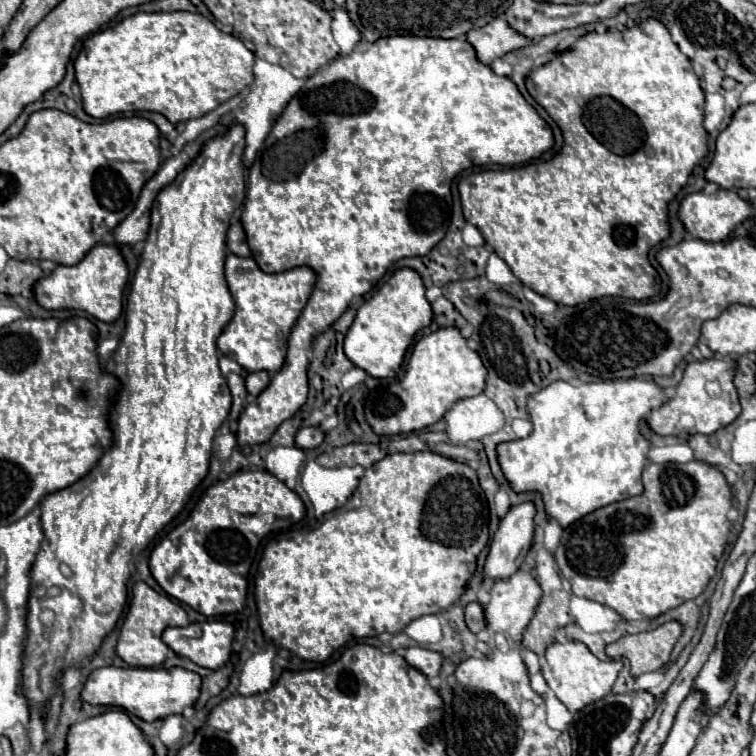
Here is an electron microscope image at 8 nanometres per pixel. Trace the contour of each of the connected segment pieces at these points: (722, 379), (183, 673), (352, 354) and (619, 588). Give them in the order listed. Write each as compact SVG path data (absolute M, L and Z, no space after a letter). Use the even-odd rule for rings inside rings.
M727 358L727 360L703 360L703 362L691 362L687 364L683 378L675 390L675 396L671 400L667 400L661 408L653 410L647 418L647 426L649 430L653 430L659 436L677 436L679 430L679 420L687 414L689 418L693 418L693 426L687 428L687 434L715 434L719 428L731 424L739 414L741 414L741 404L737 398L737 390L733 386L733 374L735 374L735 360ZM707 382L719 382L721 386L721 394L719 398L711 398L707 392Z
M105 666L97 668L89 674L83 690L81 700L89 704L103 704L103 706L121 706L129 714L145 720L155 722L169 714L181 714L183 708L193 706L201 688L201 676L189 672L185 668L115 668Z
M399 268L393 276L359 308L353 326L345 336L347 358L375 378L393 378L403 364L405 352L417 330L433 320L431 304L425 298L421 276L413 268Z
M703 462L647 464L645 470L643 470L643 486L645 486L643 494L627 498L627 500L621 500L621 502L615 502L615 504L609 504L609 506L603 506L603 508L599 508L599 510L583 516L581 520L577 520L569 528L565 528L563 536L561 536L561 542L559 542L559 548L555 552L555 560L559 564L561 576L571 584L575 596L589 598L589 600L595 600L595 602L599 602L603 606L609 606L609 608L613 608L627 622L655 618L655 616L659 616L659 614L663 614L663 612L667 612L671 608L681 606L683 602L687 602L691 598L697 598L705 590L707 582L713 578L717 562L723 556L723 550L725 550L725 544L727 544L727 534L729 534L727 512L731 508L731 490L729 490L729 484L725 482L723 474L717 468L713 468L709 464L703 464Z

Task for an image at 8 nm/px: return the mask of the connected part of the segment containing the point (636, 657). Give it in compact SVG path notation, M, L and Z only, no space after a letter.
M665 622L649 632L623 636L609 644L605 652L611 658L627 658L631 662L631 676L637 678L645 672L661 668L669 660L669 654L681 632L683 628L679 622Z

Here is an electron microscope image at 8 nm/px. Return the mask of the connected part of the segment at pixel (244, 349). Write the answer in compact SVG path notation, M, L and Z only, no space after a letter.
M227 254L225 276L235 300L235 314L217 338L217 348L247 372L265 370L275 374L285 362L285 340L279 332L291 332L315 284L315 272L307 266L279 274L263 272L253 258Z

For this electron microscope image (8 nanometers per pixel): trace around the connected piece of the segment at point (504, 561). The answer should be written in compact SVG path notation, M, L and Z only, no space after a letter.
M531 502L509 508L489 546L483 566L487 580L507 580L519 570L533 542L533 516L535 506Z

